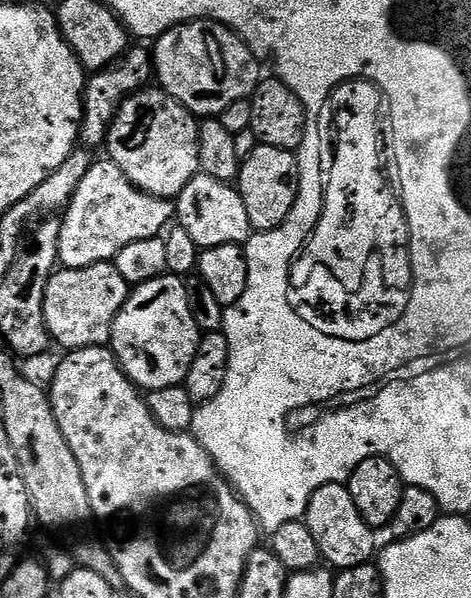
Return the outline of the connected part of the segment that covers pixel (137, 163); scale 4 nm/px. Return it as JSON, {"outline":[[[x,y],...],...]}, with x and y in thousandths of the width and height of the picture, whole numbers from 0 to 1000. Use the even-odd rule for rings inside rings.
{"outline":[[[335,144],[297,147],[248,184],[240,204],[227,212],[227,232],[223,236],[225,259],[308,324],[331,328],[344,334],[369,336],[401,311],[408,298],[425,293],[423,286],[423,209],[425,202],[376,164],[367,164],[357,154]]]}

